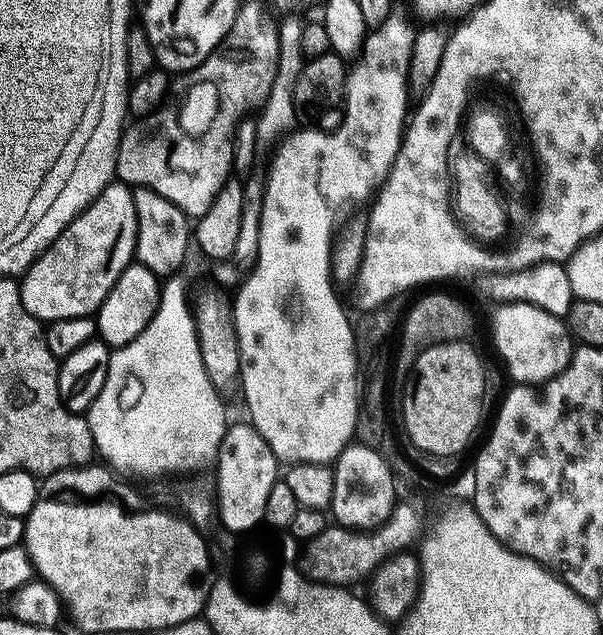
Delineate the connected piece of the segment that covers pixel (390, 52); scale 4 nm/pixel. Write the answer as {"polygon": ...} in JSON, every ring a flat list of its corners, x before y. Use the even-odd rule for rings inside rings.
{"polygon":[[391,18,379,28,373,29,365,39,361,55,357,59,358,64,349,69,346,77,346,91,344,93,344,105,346,104,346,117,342,120,342,125,335,132,317,132,314,128,306,128,303,132,294,130,281,141,282,146,270,166,270,174,266,174,265,191,262,194,263,210,259,220,259,256,258,263,248,272,246,281,242,284,242,289,232,300,234,310,234,325,238,335,238,349,240,350,240,392,246,395,246,408,250,411,248,416,249,423,253,424,254,429,261,434,264,442,272,450,272,454,283,465,291,464,330,464,337,460,340,453,346,449,346,445,355,439,360,415,360,357,356,347,356,328,346,317,346,312,342,309,342,304,338,301,338,296,334,293,336,287,330,271,330,250,332,247,332,231,330,227,334,224,334,216,330,213,330,200,366,200,377,193,386,181,386,175,390,173,390,168,394,165,394,159,398,153,398,148,402,145,404,135,404,125,408,120,408,108,406,112,406,96,408,97,407,75,409,72,409,58,413,50,415,29,410,29,410,24,406,20]]}

